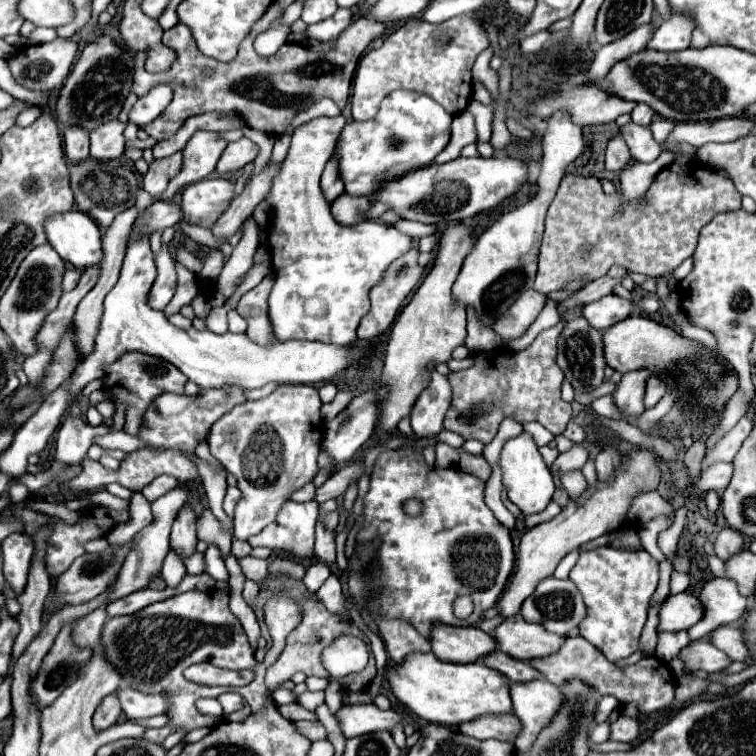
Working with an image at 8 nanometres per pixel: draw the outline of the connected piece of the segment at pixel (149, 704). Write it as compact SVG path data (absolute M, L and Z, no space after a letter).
M130 687L118 689L116 697L120 701L124 715L130 719L162 715L168 709L168 701L172 701L168 695L144 695L144 693L134 691Z

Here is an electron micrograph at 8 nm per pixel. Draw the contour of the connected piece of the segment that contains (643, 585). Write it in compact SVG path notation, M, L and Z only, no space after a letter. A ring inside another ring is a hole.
M608 545L582 551L570 571L586 605L586 619L578 625L580 635L598 647L612 663L638 651L638 641L646 623L648 603L658 587L658 561L646 551L616 551Z

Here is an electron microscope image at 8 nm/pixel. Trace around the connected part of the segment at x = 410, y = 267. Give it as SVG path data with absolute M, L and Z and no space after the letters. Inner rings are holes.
M416 239L414 245L412 245L412 249L410 249L404 257L396 259L396 261L388 267L386 277L370 291L372 307L370 307L368 315L360 321L358 339L372 339L372 337L384 333L384 331L394 323L396 313L398 313L400 307L402 307L402 301L418 287L418 283L420 283L420 279L422 279L422 273L424 273L424 269L418 265L418 239Z

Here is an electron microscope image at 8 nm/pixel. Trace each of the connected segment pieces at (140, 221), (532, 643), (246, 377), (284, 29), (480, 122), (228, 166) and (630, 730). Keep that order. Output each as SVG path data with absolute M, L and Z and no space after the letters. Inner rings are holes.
M154 203L148 211L140 213L140 217L136 219L132 237L136 237L136 233L152 233L156 229L166 229L176 225L178 221L182 221L182 209L180 205L172 205L172 203Z
M520 613L504 619L504 623L500 623L492 635L500 643L500 651L522 661L552 655L566 641L566 637L548 633L538 623L524 621Z
M148 235L132 239L126 249L120 279L104 299L104 315L100 321L100 331L96 335L96 353L92 353L92 357L88 357L88 361L80 365L80 369L76 369L76 377L72 377L72 393L78 395L84 385L94 379L100 379L104 365L112 363L120 353L126 351L142 351L172 361L200 389L220 389L224 385L236 385L240 389L258 389L268 383L314 385L330 381L336 373L366 357L366 351L358 345L336 347L332 343L322 341L288 341L258 345L246 335L236 333L216 335L210 331L196 331L192 327L188 331L174 329L174 325L168 323L162 311L156 311L146 303L148 289L152 287L154 279L156 265Z
M281 24L259 34L254 41L256 52L266 57L275 54L287 42L287 37L290 32L290 26Z
M470 101L468 111L476 119L476 131L478 131L478 141L490 141L492 135L492 115L494 107L492 105L482 105L478 101Z
M236 141L236 143L228 143L220 161L218 161L218 167L216 171L220 175L226 175L226 173L232 173L232 171L238 171L242 169L246 163L254 161L258 155L258 145L252 143L252 141Z
M618 717L610 725L610 739L612 741L622 741L622 743L632 743L638 737L638 729L640 729L640 721L638 719Z

